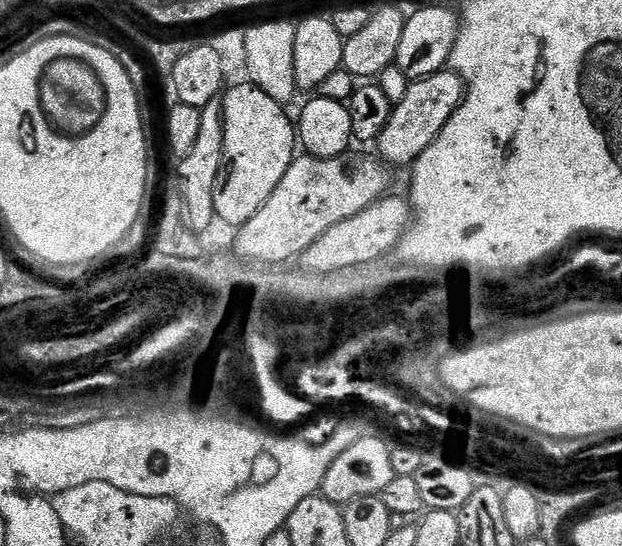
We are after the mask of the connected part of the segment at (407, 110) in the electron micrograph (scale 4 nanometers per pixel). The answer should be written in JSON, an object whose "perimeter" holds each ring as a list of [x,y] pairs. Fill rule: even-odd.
{"perimeter":[[[451,69],[437,71],[431,77],[410,82],[407,97],[403,97],[403,101],[395,104],[383,133],[379,133],[379,137],[375,141],[376,154],[393,169],[405,166],[408,168],[416,163],[423,153],[423,149],[427,149],[427,145],[431,145],[435,141],[435,137],[439,137],[439,133],[443,133],[443,125],[447,125],[447,121],[451,121],[451,117],[455,113],[455,109],[459,109],[464,95],[465,83]]]}

